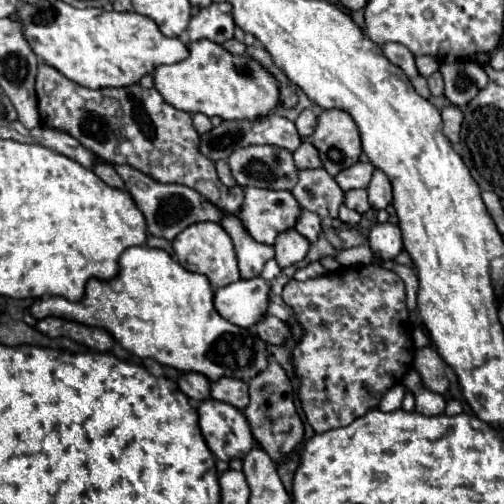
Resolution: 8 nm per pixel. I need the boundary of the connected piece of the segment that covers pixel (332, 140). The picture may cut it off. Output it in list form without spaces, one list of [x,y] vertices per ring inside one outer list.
[[[322,110],[316,132],[308,140],[318,148],[324,170],[332,176],[354,166],[362,154],[358,126],[344,110]]]

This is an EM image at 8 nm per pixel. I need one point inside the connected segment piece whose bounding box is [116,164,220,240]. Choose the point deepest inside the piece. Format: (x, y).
(168, 208)

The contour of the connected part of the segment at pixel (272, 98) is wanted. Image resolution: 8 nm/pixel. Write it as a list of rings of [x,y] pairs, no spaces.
[[[210,40],[190,42],[188,50],[190,50],[190,56],[186,60],[176,62],[172,66],[158,66],[152,72],[154,86],[168,104],[172,104],[178,110],[190,112],[190,114],[202,112],[208,118],[220,116],[222,120],[258,120],[258,118],[264,118],[276,110],[276,106],[280,102],[278,80],[258,60],[250,58],[248,54],[242,54],[242,56],[230,54],[220,44],[214,44]]]

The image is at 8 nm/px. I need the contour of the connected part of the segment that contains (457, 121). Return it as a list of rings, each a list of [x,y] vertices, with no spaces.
[[[456,106],[442,108],[442,122],[444,122],[444,134],[450,138],[452,144],[458,144],[460,140],[460,124],[462,124],[462,112]]]

